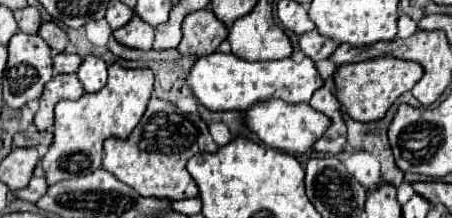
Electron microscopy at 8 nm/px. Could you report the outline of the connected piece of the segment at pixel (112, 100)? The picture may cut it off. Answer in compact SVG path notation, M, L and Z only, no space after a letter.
M120 65L108 67L108 83L96 91L96 93L84 93L78 101L60 101L56 105L56 117L54 117L54 141L50 145L50 151L42 159L42 169L46 173L48 185L54 185L62 179L76 179L78 175L90 175L96 169L102 167L102 143L108 137L128 137L130 131L138 125L140 117L146 111L148 99L152 95L154 87L154 75L150 69L124 69Z

